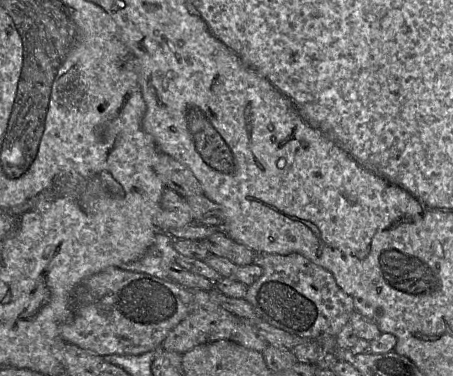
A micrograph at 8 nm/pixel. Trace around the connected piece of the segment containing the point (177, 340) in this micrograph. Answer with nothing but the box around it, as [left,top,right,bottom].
[162,290,269,354]

